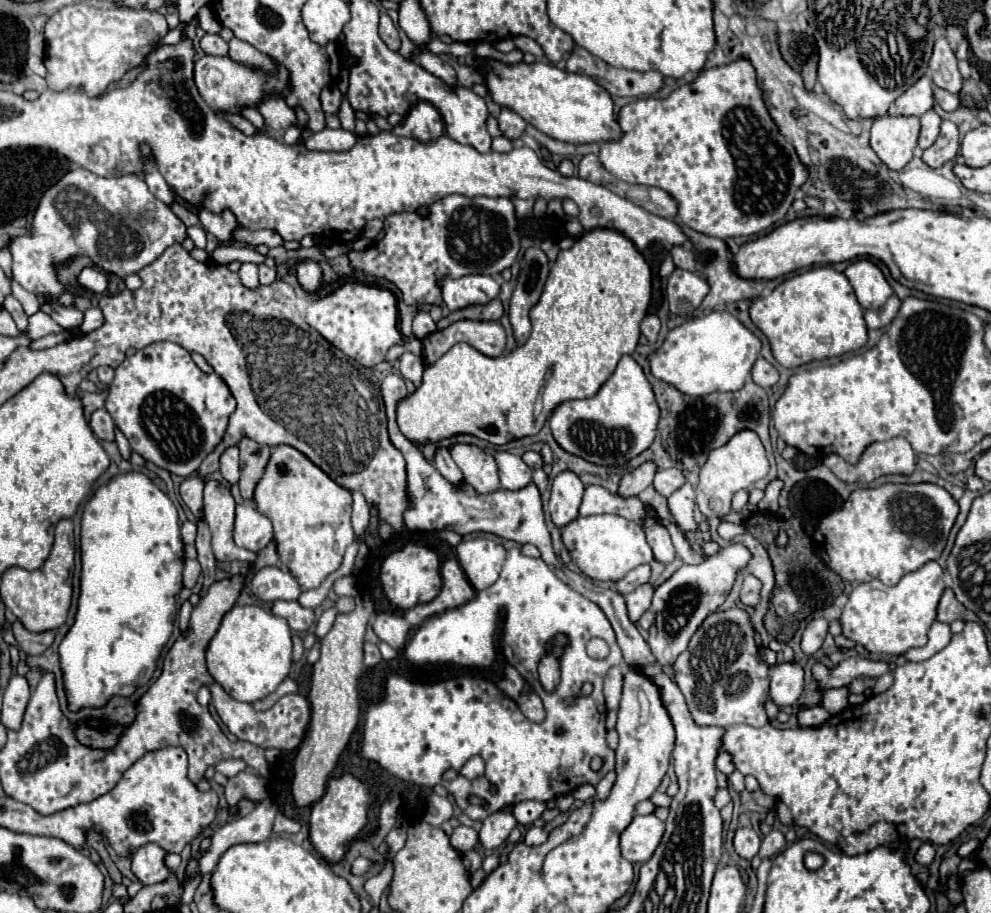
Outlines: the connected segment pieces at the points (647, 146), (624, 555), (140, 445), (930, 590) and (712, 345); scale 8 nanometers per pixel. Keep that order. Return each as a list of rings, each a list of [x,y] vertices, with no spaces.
[[[744,59],[728,63],[728,65],[722,65],[722,67],[714,67],[714,69],[702,71],[692,83],[686,83],[686,85],[678,87],[666,99],[646,97],[646,99],[632,101],[626,107],[622,107],[622,111],[618,115],[618,121],[620,121],[620,127],[622,127],[622,139],[620,141],[610,141],[610,143],[602,143],[602,149],[600,149],[600,161],[606,167],[606,171],[612,173],[620,181],[648,185],[648,187],[658,187],[658,189],[666,191],[676,201],[678,215],[680,215],[682,223],[688,225],[688,227],[692,227],[692,229],[696,229],[696,231],[700,231],[700,233],[712,235],[712,237],[720,237],[720,239],[750,237],[750,235],[756,235],[756,233],[772,227],[776,221],[780,221],[786,215],[786,211],[790,209],[790,205],[794,201],[796,191],[802,187],[802,183],[808,177],[808,169],[800,163],[800,159],[798,159],[792,143],[788,143],[780,135],[776,123],[768,115],[768,109],[766,109],[766,105],[762,101],[762,91],[760,91],[758,81],[756,81],[754,67],[748,61],[744,61]]]
[[[592,515],[592,517],[578,517],[572,523],[568,523],[562,529],[562,541],[566,545],[566,549],[570,551],[572,561],[578,565],[578,569],[588,575],[590,579],[598,579],[598,581],[620,581],[628,571],[632,571],[638,565],[650,563],[652,561],[652,549],[646,543],[646,535],[642,531],[640,525],[636,525],[634,521],[628,521],[624,517],[618,515]]]
[[[160,341],[138,349],[132,357],[124,359],[124,363],[116,369],[114,381],[108,387],[104,409],[128,439],[132,451],[174,475],[190,477],[224,437],[228,419],[232,411],[236,411],[236,399],[232,399],[232,393],[228,391],[224,379],[216,373],[204,373],[202,369],[198,369],[184,347],[172,341]]]
[[[928,561],[918,571],[904,575],[892,587],[878,579],[862,583],[852,589],[842,611],[844,635],[864,645],[870,653],[881,655],[904,655],[910,647],[922,647],[926,645],[928,629],[936,621],[936,607],[944,589],[944,571],[936,561]]]
[[[712,311],[668,331],[658,351],[650,353],[650,373],[676,387],[684,395],[708,395],[712,391],[738,391],[758,353],[760,339],[728,311]]]

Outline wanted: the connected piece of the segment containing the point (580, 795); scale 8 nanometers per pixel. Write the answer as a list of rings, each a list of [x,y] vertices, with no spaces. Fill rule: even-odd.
[[[584,783],[584,785],[576,787],[576,791],[572,791],[572,795],[574,795],[576,799],[580,799],[580,801],[590,801],[590,799],[594,799],[594,795],[596,795],[596,787],[592,787],[590,783]]]

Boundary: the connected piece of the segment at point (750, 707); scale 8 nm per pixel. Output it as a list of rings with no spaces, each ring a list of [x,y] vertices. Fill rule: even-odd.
[[[744,609],[716,611],[704,619],[688,649],[674,663],[674,681],[684,693],[696,725],[728,727],[746,723],[762,727],[768,723],[764,703],[768,701],[770,671],[754,641],[750,613]]]

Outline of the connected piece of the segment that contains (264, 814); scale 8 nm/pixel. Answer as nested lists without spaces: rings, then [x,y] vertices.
[[[264,799],[252,813],[244,817],[234,817],[232,821],[222,825],[212,835],[212,847],[200,859],[202,873],[212,873],[220,855],[236,843],[258,843],[270,839],[276,813],[278,807],[270,799]]]

